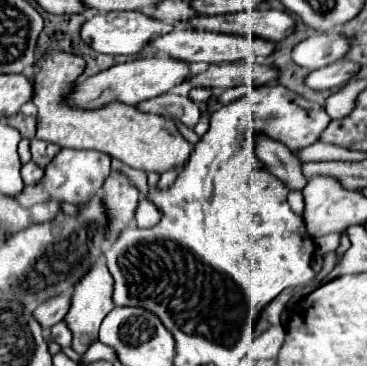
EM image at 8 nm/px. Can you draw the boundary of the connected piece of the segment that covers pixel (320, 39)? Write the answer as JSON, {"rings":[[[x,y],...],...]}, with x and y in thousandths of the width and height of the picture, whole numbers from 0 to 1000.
{"rings":[[[929,90],[847,96],[842,107],[809,117],[793,134],[793,161],[815,183],[853,194],[924,167],[946,145],[946,134],[951,134],[946,107]]]}

